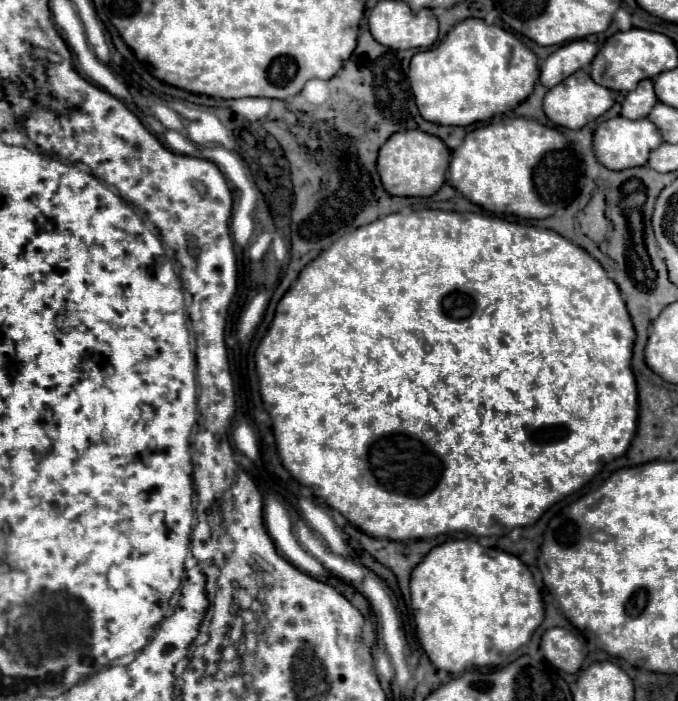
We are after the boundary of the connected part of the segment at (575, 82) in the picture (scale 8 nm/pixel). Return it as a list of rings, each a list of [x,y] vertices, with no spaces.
[[[580,70],[580,72],[574,72],[564,82],[560,82],[558,86],[554,86],[546,92],[546,96],[544,96],[544,114],[556,126],[570,128],[570,130],[580,130],[582,126],[588,124],[588,120],[594,120],[594,118],[602,116],[606,110],[610,110],[612,104],[614,104],[612,92],[608,88],[596,84],[586,70]]]

